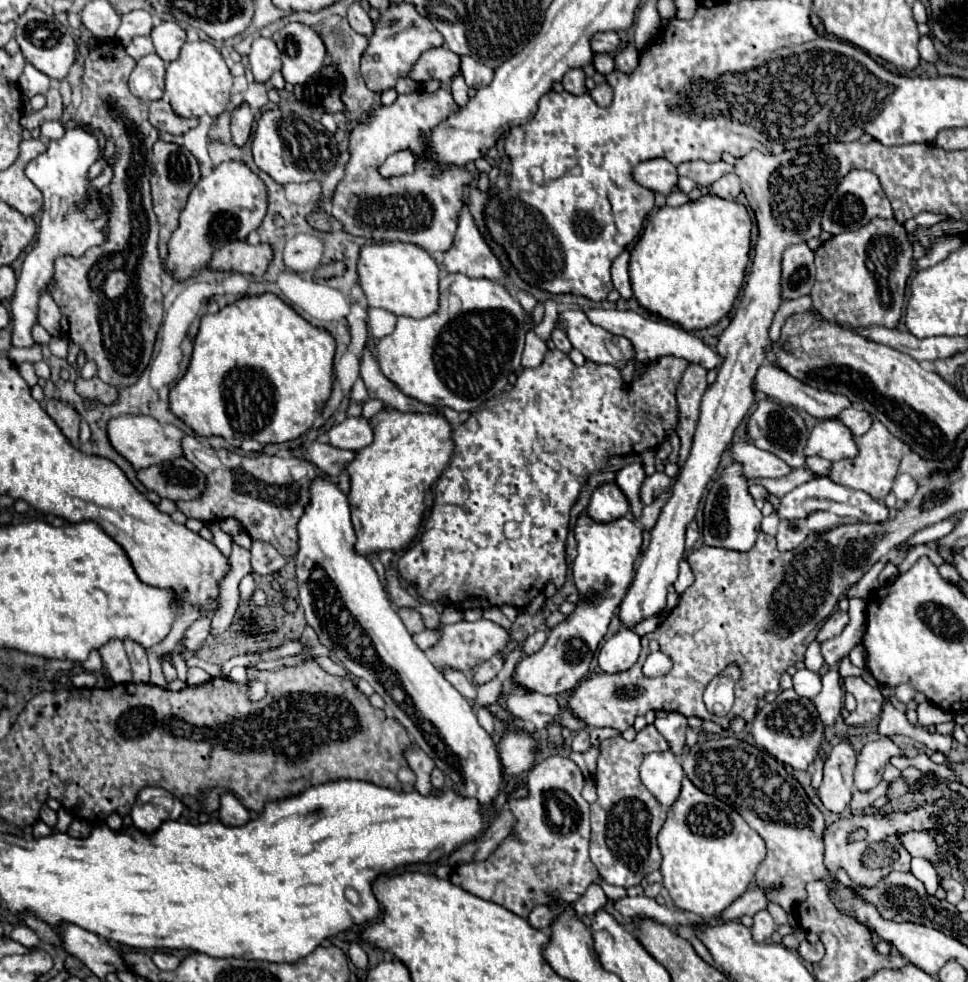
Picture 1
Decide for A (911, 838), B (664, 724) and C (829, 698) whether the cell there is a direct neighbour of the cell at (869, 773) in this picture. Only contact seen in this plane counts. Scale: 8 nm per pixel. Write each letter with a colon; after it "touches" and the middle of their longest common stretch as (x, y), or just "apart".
A: apart
B: apart
C: apart

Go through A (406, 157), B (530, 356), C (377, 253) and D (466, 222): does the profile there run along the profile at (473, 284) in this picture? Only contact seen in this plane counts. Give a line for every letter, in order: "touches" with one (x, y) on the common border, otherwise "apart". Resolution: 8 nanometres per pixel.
A: apart
B: touches (523, 350)
C: touches (429, 313)
D: touches (468, 275)

